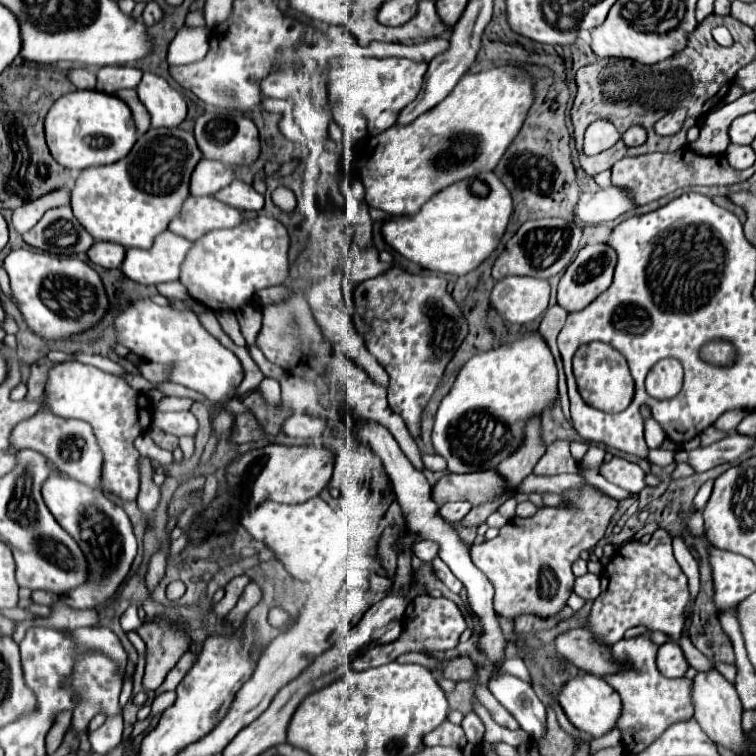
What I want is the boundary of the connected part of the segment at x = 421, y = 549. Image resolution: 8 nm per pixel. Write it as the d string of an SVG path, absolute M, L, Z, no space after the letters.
M423 540L415 546L413 554L425 562L433 562L437 556L439 556L439 544L433 542L433 540Z

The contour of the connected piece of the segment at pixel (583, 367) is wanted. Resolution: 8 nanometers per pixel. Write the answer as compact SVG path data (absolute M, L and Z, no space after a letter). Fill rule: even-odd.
M591 342L587 344L587 348L581 346L573 358L573 374L577 380L579 394L583 396L583 400L587 400L589 406L607 410L607 412L619 412L629 406L631 392L633 392L633 380L631 380L625 358L621 358L621 354L613 350L609 344Z

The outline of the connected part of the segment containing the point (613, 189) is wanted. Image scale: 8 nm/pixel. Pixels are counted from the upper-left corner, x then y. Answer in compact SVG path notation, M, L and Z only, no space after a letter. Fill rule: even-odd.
M609 186L595 194L583 194L575 214L581 218L581 224L597 224L605 220L615 220L625 212L637 208L633 194L623 186Z

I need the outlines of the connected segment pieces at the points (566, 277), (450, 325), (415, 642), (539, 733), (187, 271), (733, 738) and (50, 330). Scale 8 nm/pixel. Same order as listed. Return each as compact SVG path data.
M605 242L587 244L583 250L579 250L573 264L561 276L559 290L557 290L557 302L565 306L567 312L583 310L589 302L593 302L601 292L605 292L611 286L615 266L617 266L617 252L611 246L607 246Z
M401 268L365 280L353 292L353 324L389 374L389 408L403 418L413 440L421 440L421 414L469 330L467 318L453 300L443 276L413 276Z
M443 596L441 598L415 598L415 602L409 606L407 616L403 618L401 636L395 642L379 644L379 646L365 650L359 658L355 658L351 662L351 670L365 670L365 668L389 664L403 652L439 652L439 650L443 652L443 650L451 650L459 644L459 636L465 632L465 628L467 628L465 616L453 600L447 600Z
M491 674L489 680L491 694L513 714L519 726L533 738L539 740L547 732L547 710L537 698L531 684L509 676L509 674Z
M257 216L237 228L213 230L193 242L181 266L181 282L189 294L211 310L239 310L261 288L279 286L289 276L289 236L283 224L273 218Z
M715 668L707 672L697 672L697 676L693 678L693 686L691 686L691 700L693 700L697 724L715 744L727 746L735 752L745 750L745 732L741 728L743 706L731 682L727 682Z
M13 250L5 258L5 270L11 278L11 290L29 328L51 340L83 332L97 324L109 308L99 274L75 256L57 256L37 250Z

